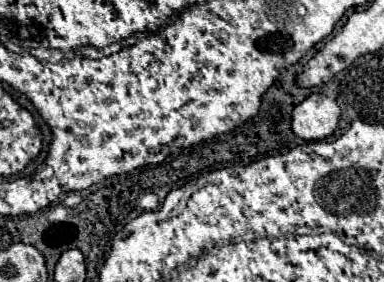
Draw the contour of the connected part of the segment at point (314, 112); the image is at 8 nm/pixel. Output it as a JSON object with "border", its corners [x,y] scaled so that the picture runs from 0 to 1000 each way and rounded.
{"border":[[[815,326],[763,383],[758,454],[789,496],[846,496],[878,454],[888,390],[872,355]]]}

